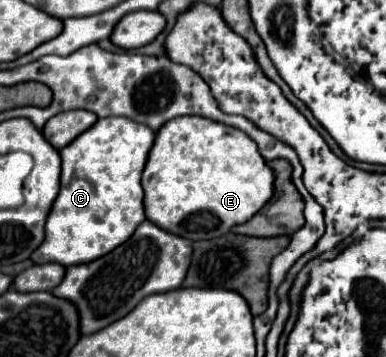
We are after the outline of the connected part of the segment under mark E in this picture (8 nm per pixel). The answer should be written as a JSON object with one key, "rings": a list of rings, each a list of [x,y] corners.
{"rings":[[[178,117],[158,129],[142,171],[146,219],[156,227],[190,241],[222,237],[234,225],[248,221],[264,207],[264,203],[272,197],[272,181],[274,177],[268,163],[260,157],[256,145],[252,145],[252,141],[240,133],[240,129],[216,125],[216,121],[208,121],[206,117]]]}

